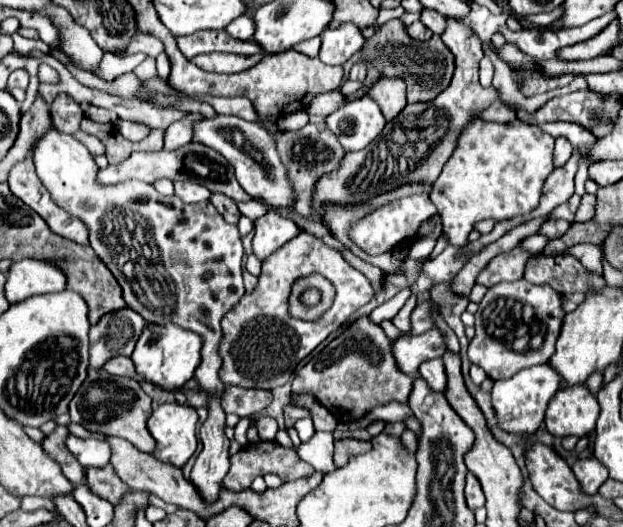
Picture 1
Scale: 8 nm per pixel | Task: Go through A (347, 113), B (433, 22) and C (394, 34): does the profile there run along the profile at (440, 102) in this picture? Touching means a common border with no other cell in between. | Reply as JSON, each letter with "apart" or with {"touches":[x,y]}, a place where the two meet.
{"A":{"touches":[370,142]},"B":{"touches":[445,26]},"C":{"touches":[450,76]}}

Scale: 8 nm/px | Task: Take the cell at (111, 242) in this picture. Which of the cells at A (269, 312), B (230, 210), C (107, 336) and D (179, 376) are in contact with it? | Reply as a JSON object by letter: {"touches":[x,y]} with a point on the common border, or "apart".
{"A":{"touches":[221,339]},"B":{"touches":[221,214]},"C":{"touches":[137,313]},"D":{"touches":[186,329]}}

